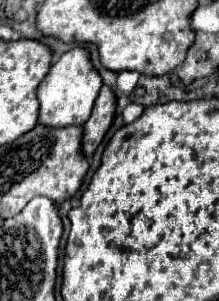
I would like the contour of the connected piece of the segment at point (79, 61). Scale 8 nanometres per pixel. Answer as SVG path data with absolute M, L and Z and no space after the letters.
M73 48L65 52L43 78L37 88L39 100L39 124L47 128L67 128L67 126L81 126L87 122L93 102L101 88L101 76L89 62L89 54L83 48Z

